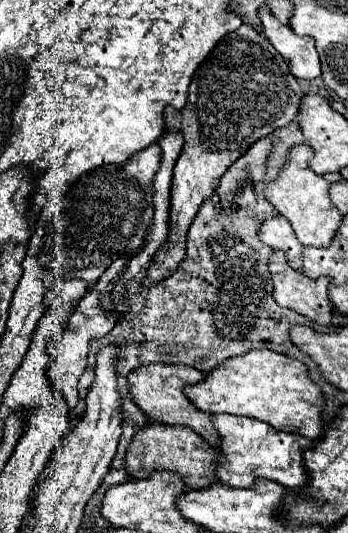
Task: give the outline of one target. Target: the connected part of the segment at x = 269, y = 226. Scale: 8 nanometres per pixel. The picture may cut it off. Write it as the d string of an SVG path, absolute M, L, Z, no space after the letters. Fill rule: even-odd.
M281 215L265 221L259 229L259 239L273 247L273 249L281 249L287 253L289 265L297 271L301 271L301 255L303 255L303 245L297 241L297 237L293 235L293 229L289 227L289 221Z

